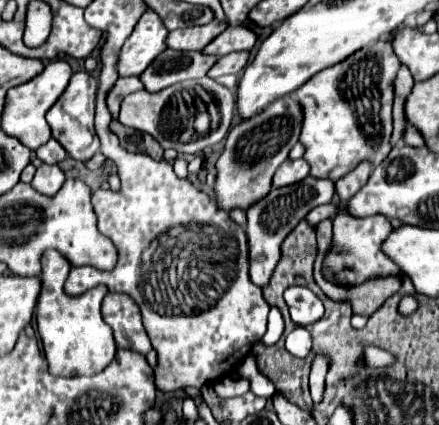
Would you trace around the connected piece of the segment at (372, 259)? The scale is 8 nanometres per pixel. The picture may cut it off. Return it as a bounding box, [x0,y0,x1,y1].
[324,211,398,287]

